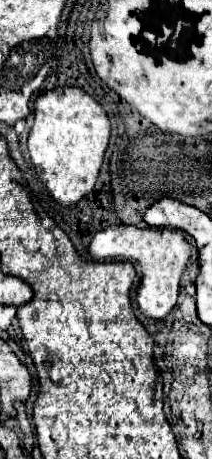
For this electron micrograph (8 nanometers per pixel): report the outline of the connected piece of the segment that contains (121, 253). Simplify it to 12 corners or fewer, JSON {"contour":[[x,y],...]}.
{"contour":[[114,225],[96,261],[138,263],[146,317],[172,313],[192,247],[170,227]]}

